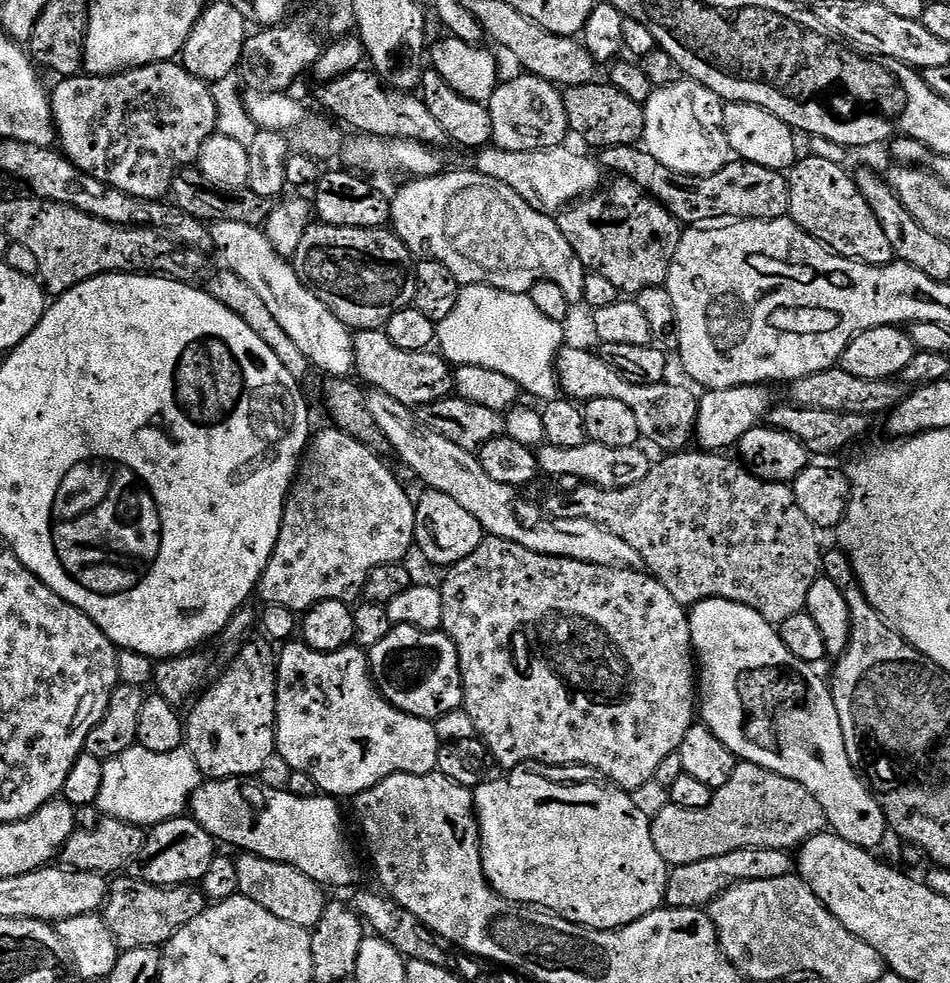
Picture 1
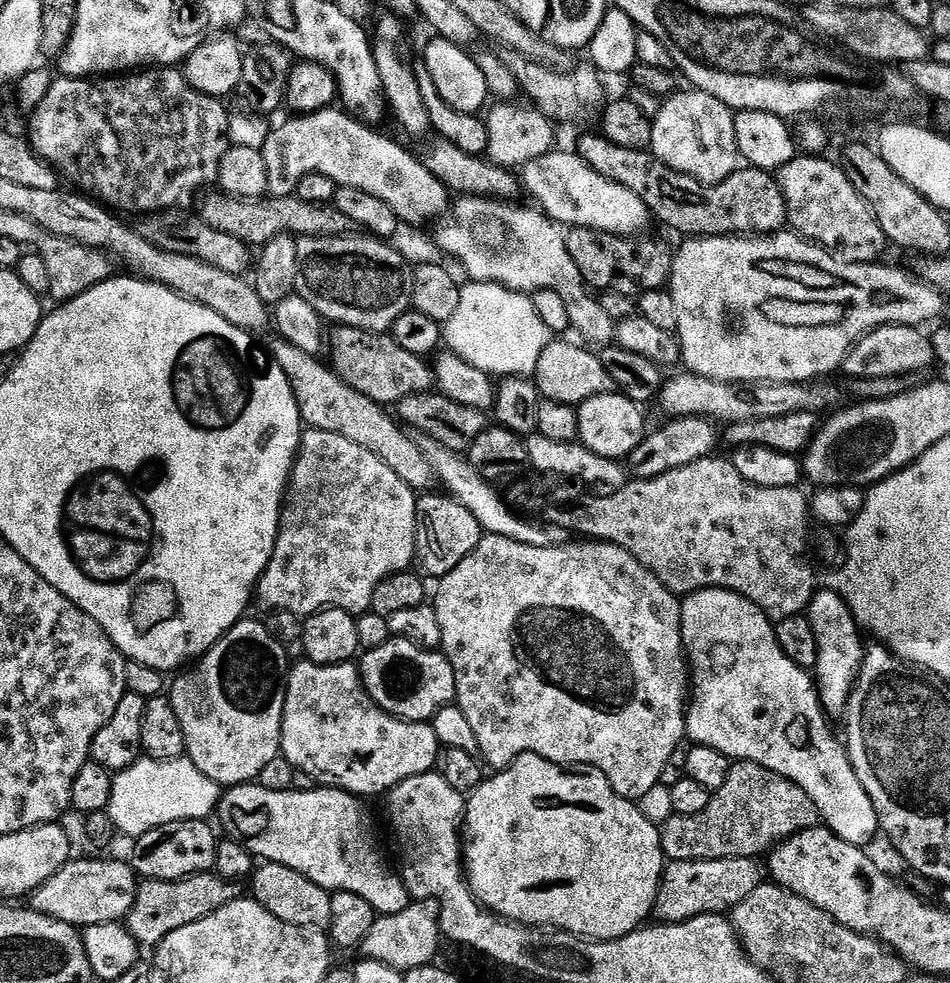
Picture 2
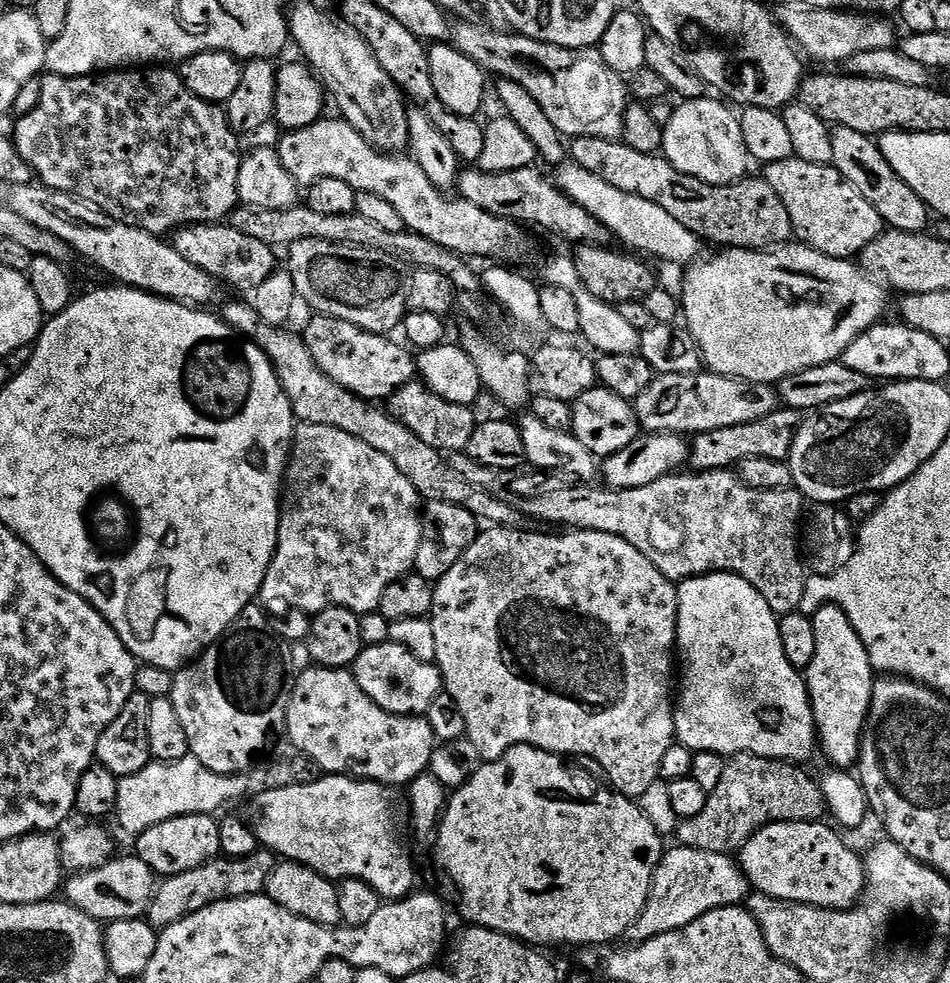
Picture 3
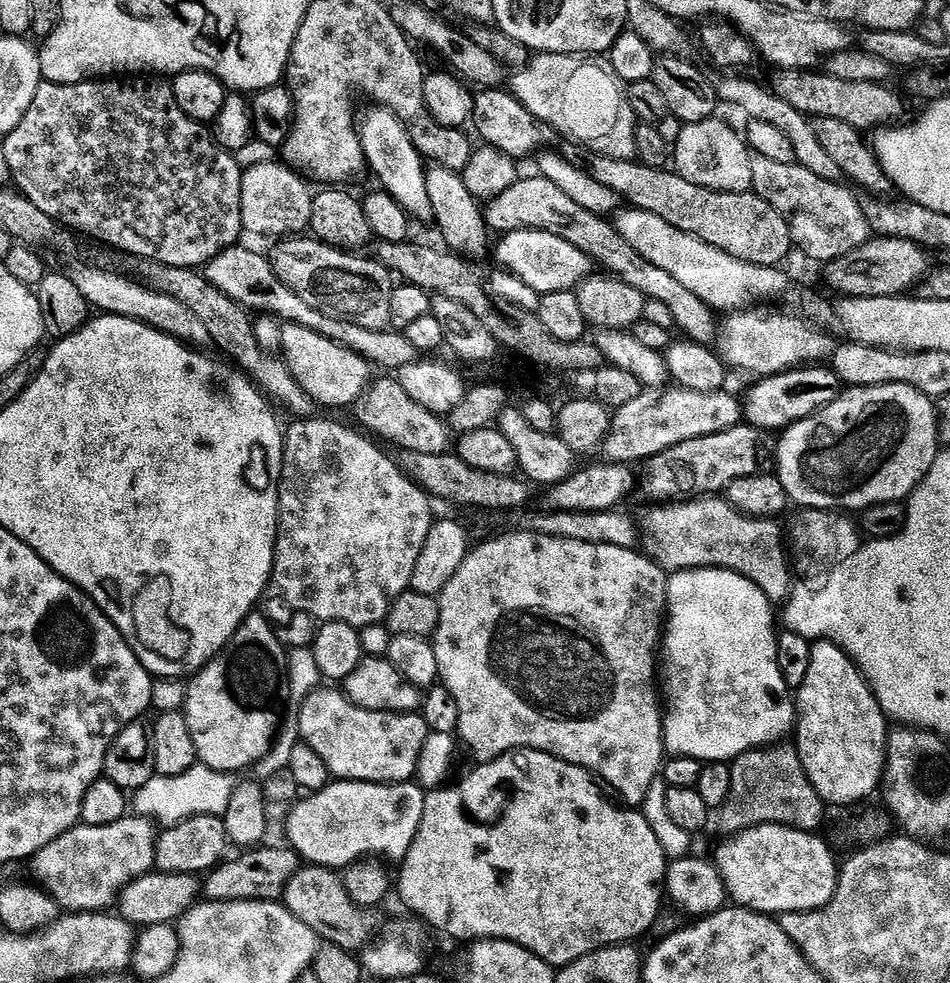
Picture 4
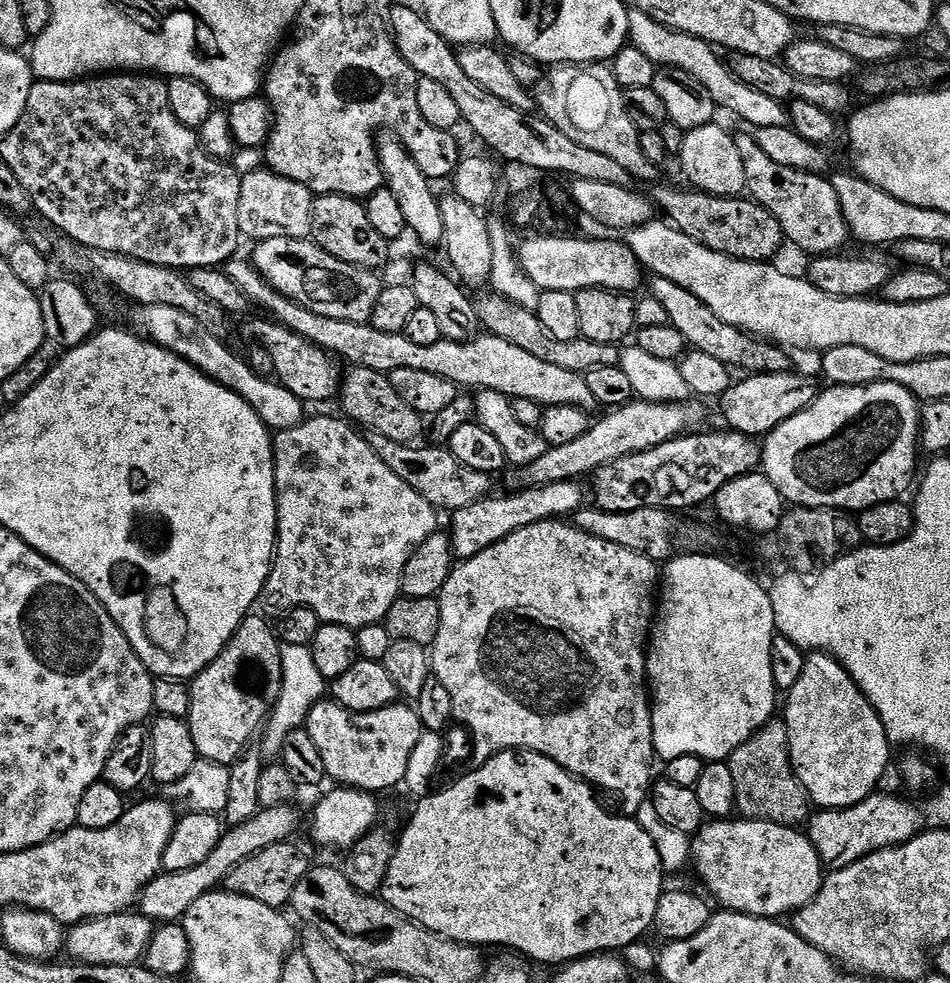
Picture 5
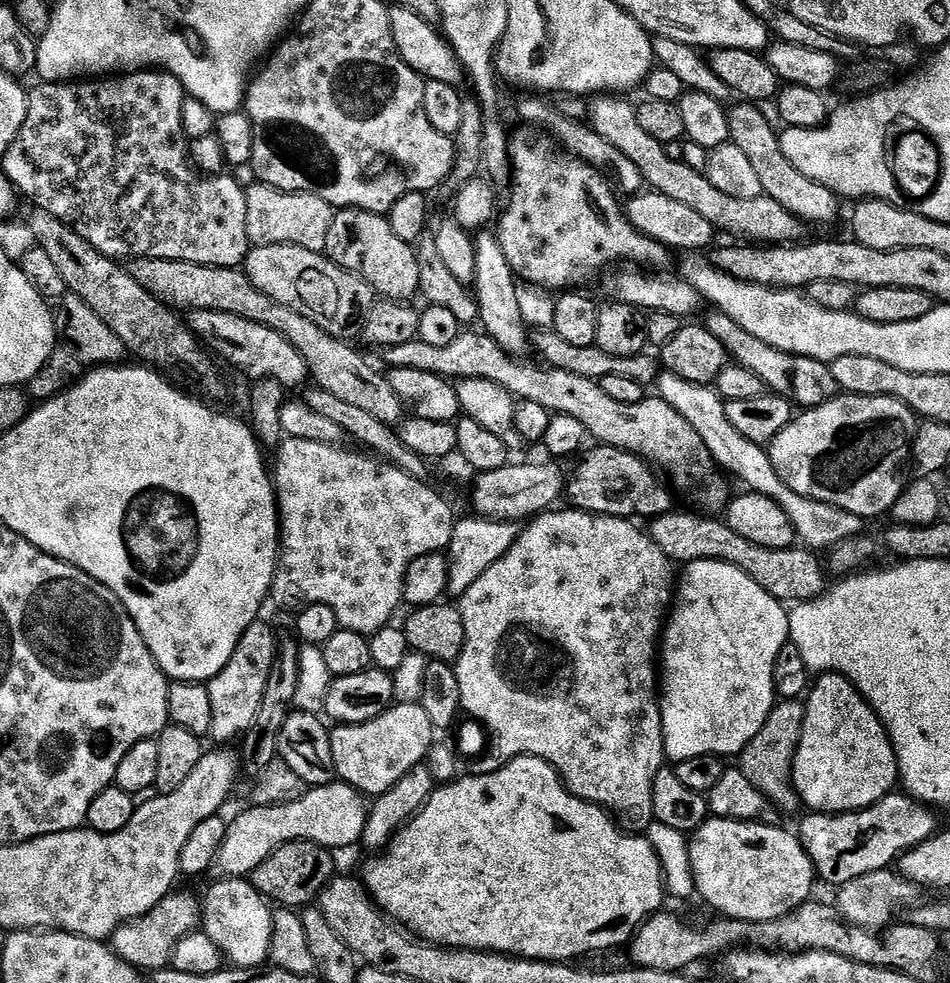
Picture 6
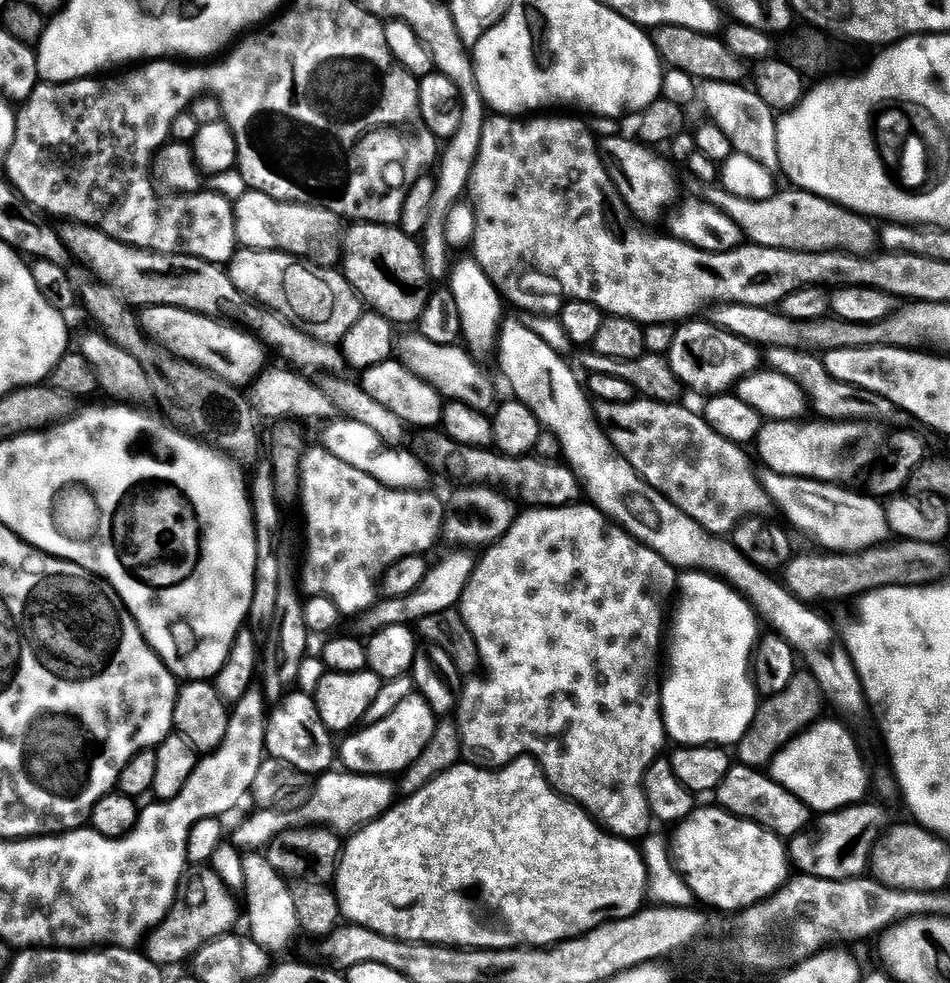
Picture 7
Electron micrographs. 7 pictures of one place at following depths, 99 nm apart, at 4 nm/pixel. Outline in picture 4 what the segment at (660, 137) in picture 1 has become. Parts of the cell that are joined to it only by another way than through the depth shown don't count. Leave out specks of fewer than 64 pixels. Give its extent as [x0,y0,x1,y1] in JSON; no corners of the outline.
[675,119,753,192]

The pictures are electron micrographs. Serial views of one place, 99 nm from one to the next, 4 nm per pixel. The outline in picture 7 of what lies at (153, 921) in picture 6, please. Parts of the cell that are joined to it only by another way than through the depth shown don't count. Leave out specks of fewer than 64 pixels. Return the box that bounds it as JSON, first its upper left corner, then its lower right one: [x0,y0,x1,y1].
[142,870,236,966]

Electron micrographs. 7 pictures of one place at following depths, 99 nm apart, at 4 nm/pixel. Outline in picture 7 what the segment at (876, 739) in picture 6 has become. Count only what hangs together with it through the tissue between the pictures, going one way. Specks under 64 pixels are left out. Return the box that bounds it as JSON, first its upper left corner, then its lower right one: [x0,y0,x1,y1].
[770,718,868,814]

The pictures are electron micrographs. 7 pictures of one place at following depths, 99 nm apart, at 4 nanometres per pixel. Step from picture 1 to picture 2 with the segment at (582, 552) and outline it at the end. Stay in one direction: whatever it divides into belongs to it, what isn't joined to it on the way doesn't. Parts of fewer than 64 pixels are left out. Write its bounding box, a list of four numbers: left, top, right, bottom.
[422,439,570,546]

